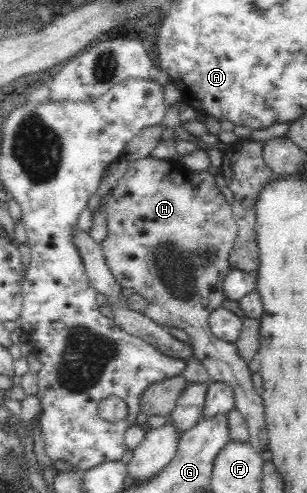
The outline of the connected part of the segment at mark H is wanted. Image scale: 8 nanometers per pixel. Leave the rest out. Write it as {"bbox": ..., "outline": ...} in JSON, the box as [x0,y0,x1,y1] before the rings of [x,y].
{"bbox":[100,156,272,461],"outline":[[[150,156],[129,161],[126,172],[118,180],[107,198],[107,234],[100,242],[106,264],[121,288],[132,288],[142,296],[145,309],[141,312],[158,326],[185,330],[192,338],[193,353],[204,364],[211,381],[223,382],[234,391],[235,407],[246,419],[249,443],[265,461],[272,461],[263,400],[252,385],[248,364],[242,360],[235,343],[216,338],[209,327],[209,314],[221,306],[224,298],[224,280],[231,269],[228,257],[237,235],[231,205],[208,170],[186,168],[179,159],[156,159]]]}

